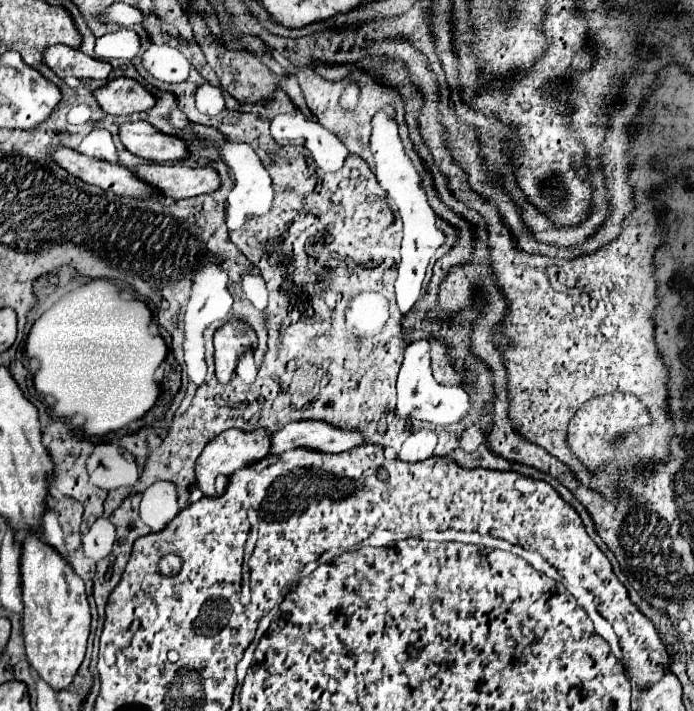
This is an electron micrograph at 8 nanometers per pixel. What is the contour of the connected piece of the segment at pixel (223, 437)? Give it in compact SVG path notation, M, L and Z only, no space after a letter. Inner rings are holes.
M228 429L224 433L220 433L218 437L214 437L204 451L200 453L200 457L196 459L196 487L202 491L204 497L214 497L214 479L218 475L230 475L236 469L248 467L250 463L256 463L260 459L264 459L270 451L270 435L266 431L252 431L252 433L244 433L240 429Z

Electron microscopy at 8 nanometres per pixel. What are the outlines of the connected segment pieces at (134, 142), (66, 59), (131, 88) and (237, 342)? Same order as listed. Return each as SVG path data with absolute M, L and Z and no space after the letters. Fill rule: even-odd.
M146 121L122 123L118 127L118 135L122 145L132 155L138 155L146 161L164 163L164 161L182 161L188 157L186 143L182 139L164 135Z
M54 45L48 47L42 53L44 63L60 77L78 77L78 79L106 79L108 73L112 71L110 63L92 59L84 55L78 49L66 47L66 45Z
M128 77L108 81L92 95L96 97L100 109L110 115L132 115L138 111L148 111L156 103L152 93L148 93L142 85L138 85L138 81Z
M230 319L214 333L214 359L216 359L216 377L220 383L228 383L236 371L238 357L256 347L254 329L242 319Z

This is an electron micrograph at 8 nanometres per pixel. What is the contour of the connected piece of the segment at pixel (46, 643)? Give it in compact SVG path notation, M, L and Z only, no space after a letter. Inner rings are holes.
M36 533L22 543L22 601L24 601L24 645L32 669L54 689L66 689L86 653L90 633L90 605L84 583L50 545L42 543Z

